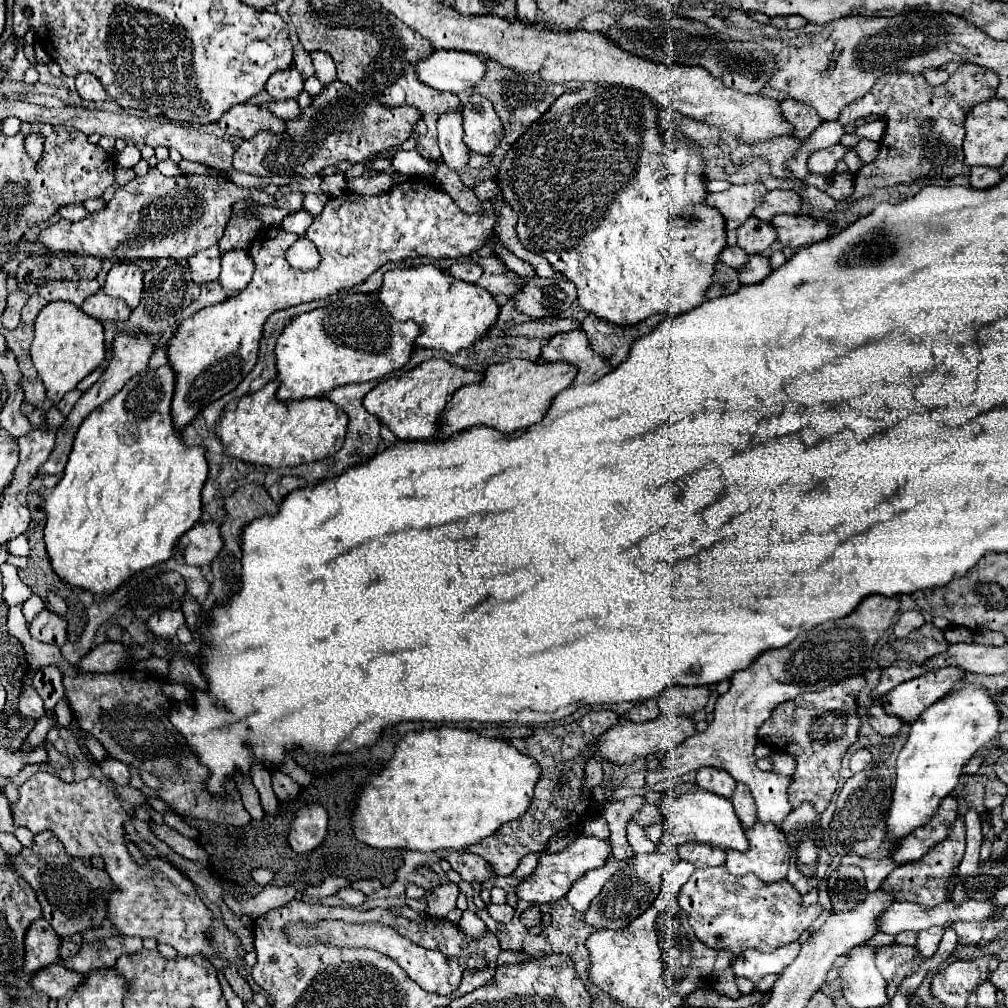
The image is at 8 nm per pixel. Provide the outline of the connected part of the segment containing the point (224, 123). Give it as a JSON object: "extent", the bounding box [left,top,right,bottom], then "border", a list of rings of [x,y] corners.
{"extent":[217,104,285,140],"border":[[[235,104],[231,106],[219,120],[217,126],[231,136],[239,136],[243,140],[249,140],[255,136],[257,130],[271,130],[271,132],[283,132],[285,124],[281,118],[273,116],[271,112],[253,106],[253,104]]]}

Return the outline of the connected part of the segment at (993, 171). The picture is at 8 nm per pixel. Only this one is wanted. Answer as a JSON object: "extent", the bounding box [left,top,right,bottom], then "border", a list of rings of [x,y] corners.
{"extent":[971,166,1001,188],"border":[[[973,166],[971,168],[971,186],[973,188],[991,188],[1001,180],[1001,174],[997,168],[989,166]]]}

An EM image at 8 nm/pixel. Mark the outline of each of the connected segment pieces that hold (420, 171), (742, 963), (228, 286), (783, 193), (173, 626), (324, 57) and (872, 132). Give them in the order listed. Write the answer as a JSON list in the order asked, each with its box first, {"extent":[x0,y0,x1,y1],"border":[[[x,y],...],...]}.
[{"extent":[391,150,437,178],"border":[[[417,150],[395,152],[391,158],[391,168],[395,172],[403,172],[405,176],[425,176],[425,174],[429,174],[431,178],[437,176],[437,162],[423,158]]]},{"extent":[732,940,801,984],"border":[[[795,940],[779,946],[773,952],[745,950],[732,963],[734,975],[755,980],[757,984],[767,974],[781,974],[793,962],[793,956],[797,956],[799,948],[801,948],[801,942]]]},{"extent":[219,250,253,296],"border":[[[229,250],[221,256],[221,274],[219,274],[219,282],[223,286],[223,292],[227,296],[237,294],[239,290],[243,290],[253,276],[253,260],[249,254],[245,254],[245,250]]]},{"extent":[755,190,803,220],"border":[[[771,190],[769,196],[765,196],[761,208],[757,208],[755,216],[761,220],[771,220],[779,212],[795,214],[803,206],[803,200],[797,192],[793,190]]]},{"extent":[147,610,185,638],"border":[[[163,610],[157,614],[151,614],[151,618],[147,620],[147,626],[153,634],[163,636],[163,638],[173,638],[177,628],[185,622],[183,612],[181,610]]]},{"extent":[309,50,335,84],"border":[[[315,50],[315,52],[309,52],[309,56],[311,56],[311,62],[315,66],[315,72],[317,72],[317,78],[321,80],[321,84],[331,82],[335,78],[335,62],[333,62],[331,54]]]},{"extent":[855,120,885,142],"border":[[[875,120],[875,122],[871,122],[871,124],[865,124],[863,126],[863,130],[861,130],[861,126],[859,126],[859,130],[855,130],[861,138],[867,138],[867,140],[875,140],[875,142],[879,142],[881,138],[883,138],[883,132],[885,132],[885,122],[883,120]]]}]

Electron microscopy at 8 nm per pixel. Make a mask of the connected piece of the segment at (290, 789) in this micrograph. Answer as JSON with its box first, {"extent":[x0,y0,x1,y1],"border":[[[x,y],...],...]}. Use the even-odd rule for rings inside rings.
{"extent":[271,772,301,802],"border":[[[277,772],[271,778],[273,778],[273,790],[275,790],[275,794],[279,794],[281,802],[291,802],[291,800],[295,800],[299,796],[301,786],[295,780],[291,780],[289,776]]]}

